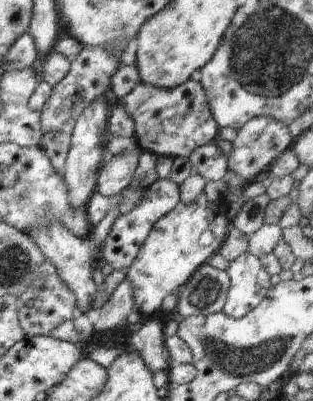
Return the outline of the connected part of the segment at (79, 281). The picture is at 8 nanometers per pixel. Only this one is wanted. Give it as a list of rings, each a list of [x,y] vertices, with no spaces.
[[[120,196],[111,198],[112,205],[108,210],[107,216],[99,223],[98,226],[93,226],[90,231],[90,236],[84,238],[77,238],[70,232],[66,231],[58,222],[48,225],[38,230],[31,230],[28,234],[31,240],[40,248],[40,251],[46,258],[56,266],[60,279],[64,285],[72,291],[76,300],[76,307],[79,314],[93,315],[92,305],[94,296],[99,291],[98,286],[93,278],[93,268],[97,265],[99,258],[100,245],[102,245],[104,238],[108,235],[115,219],[119,216]]]

